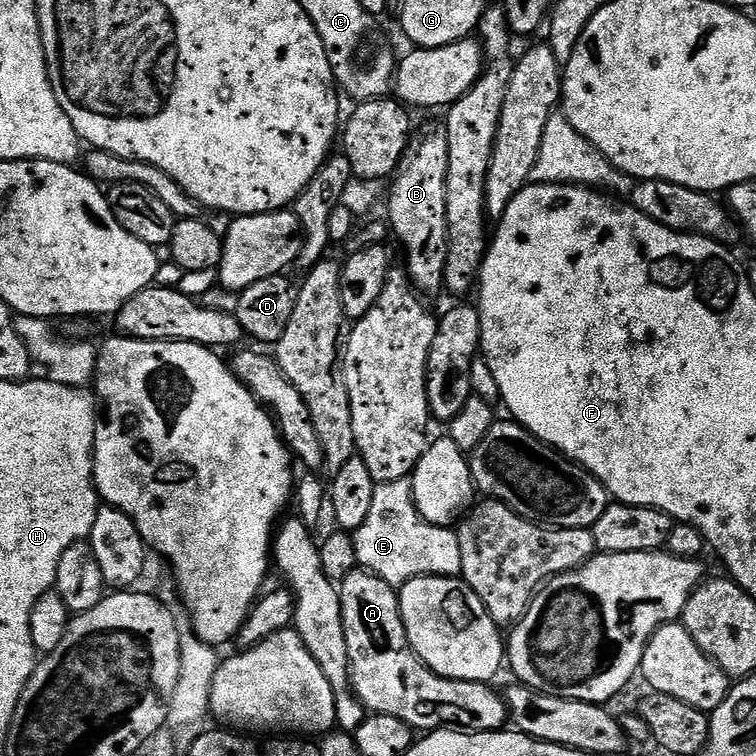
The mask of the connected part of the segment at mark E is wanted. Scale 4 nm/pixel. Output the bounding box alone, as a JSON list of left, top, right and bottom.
[356,479,462,590]

